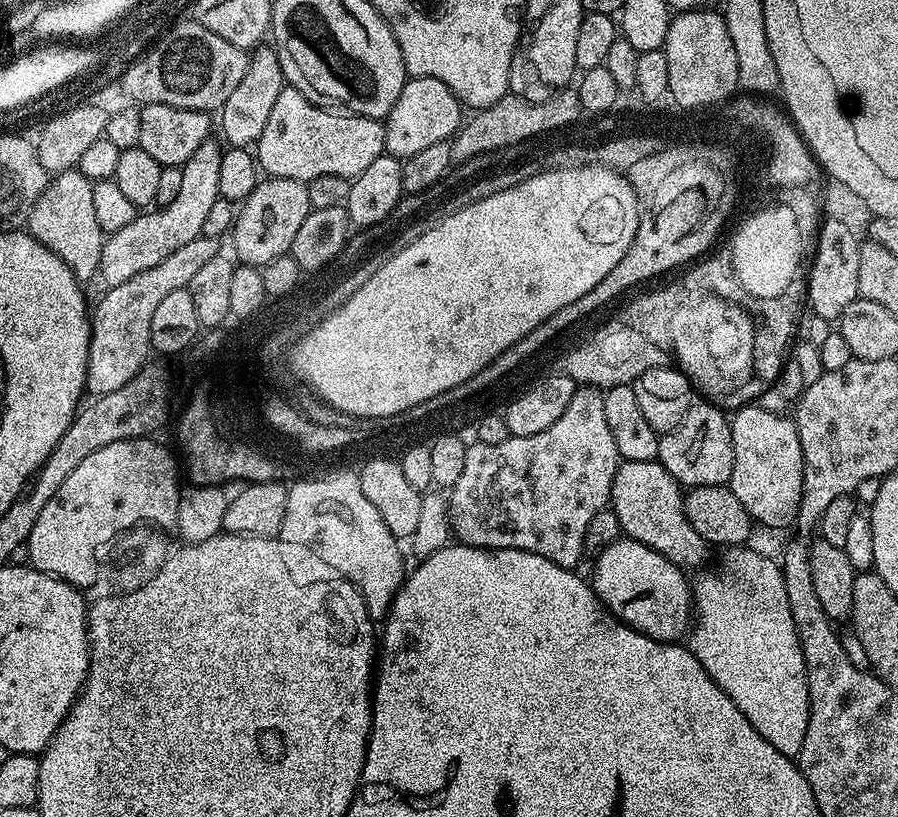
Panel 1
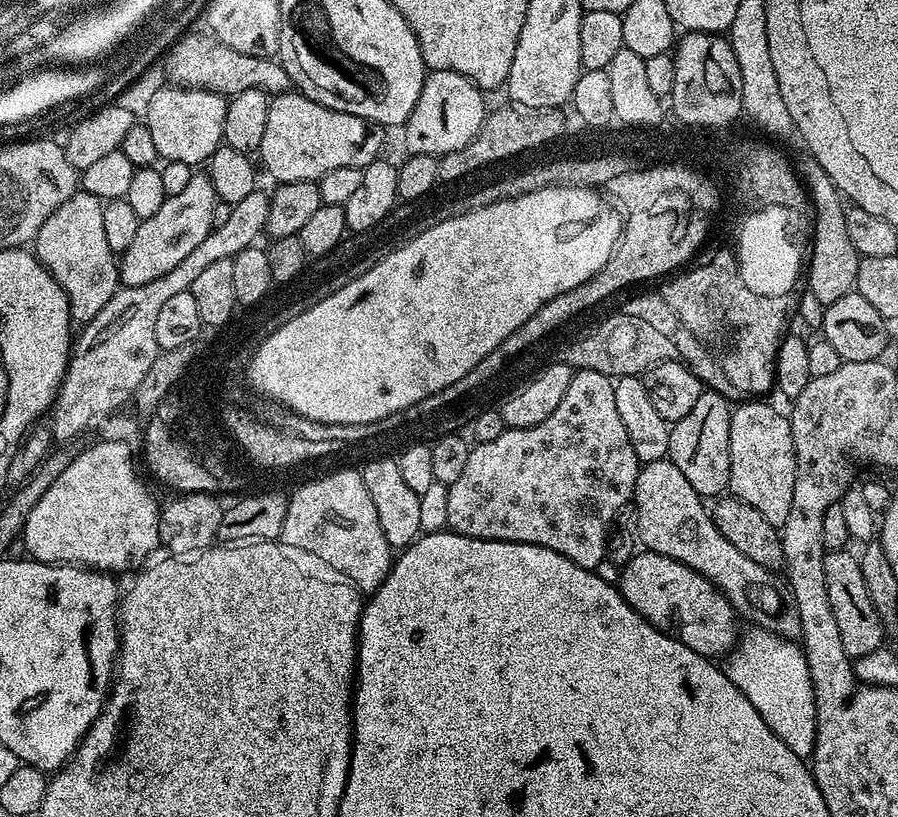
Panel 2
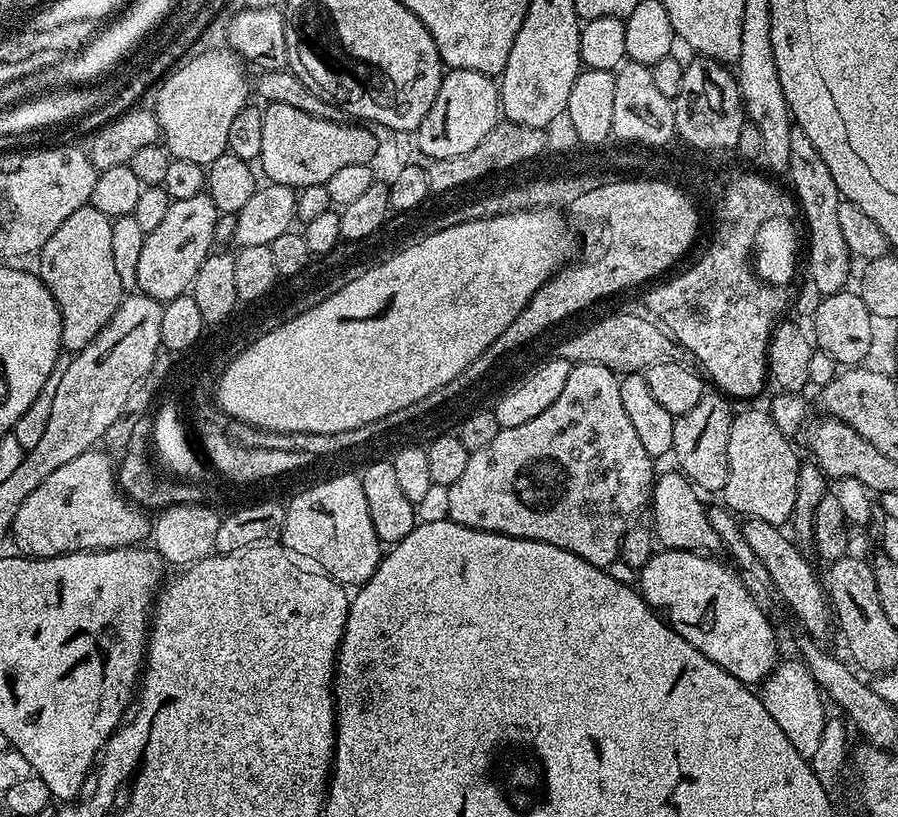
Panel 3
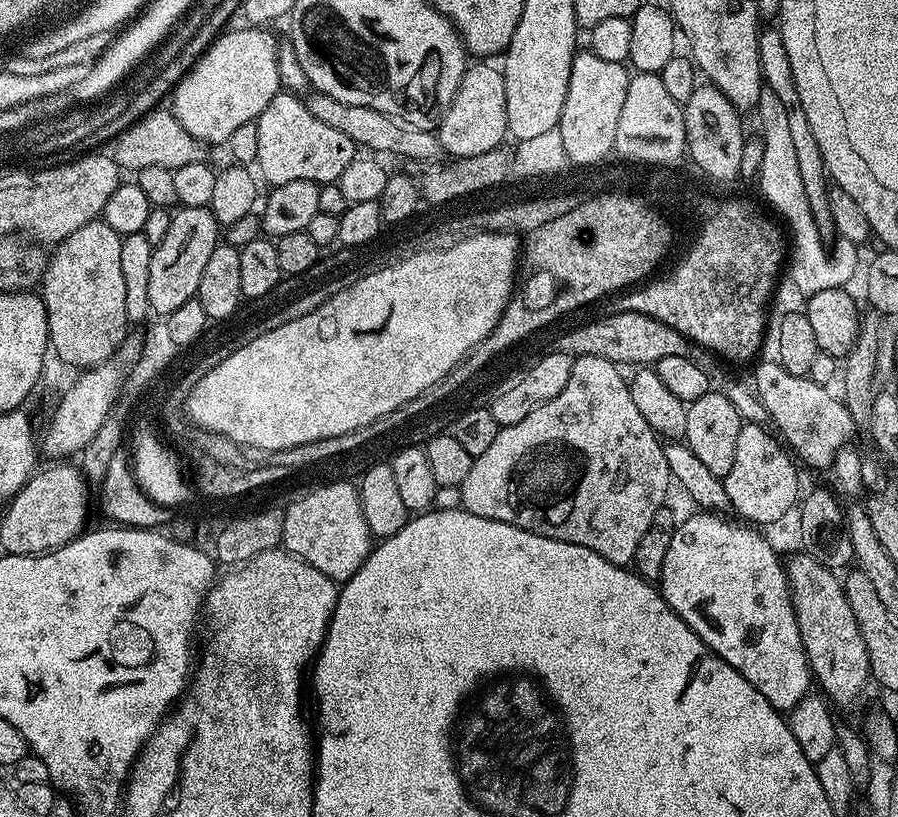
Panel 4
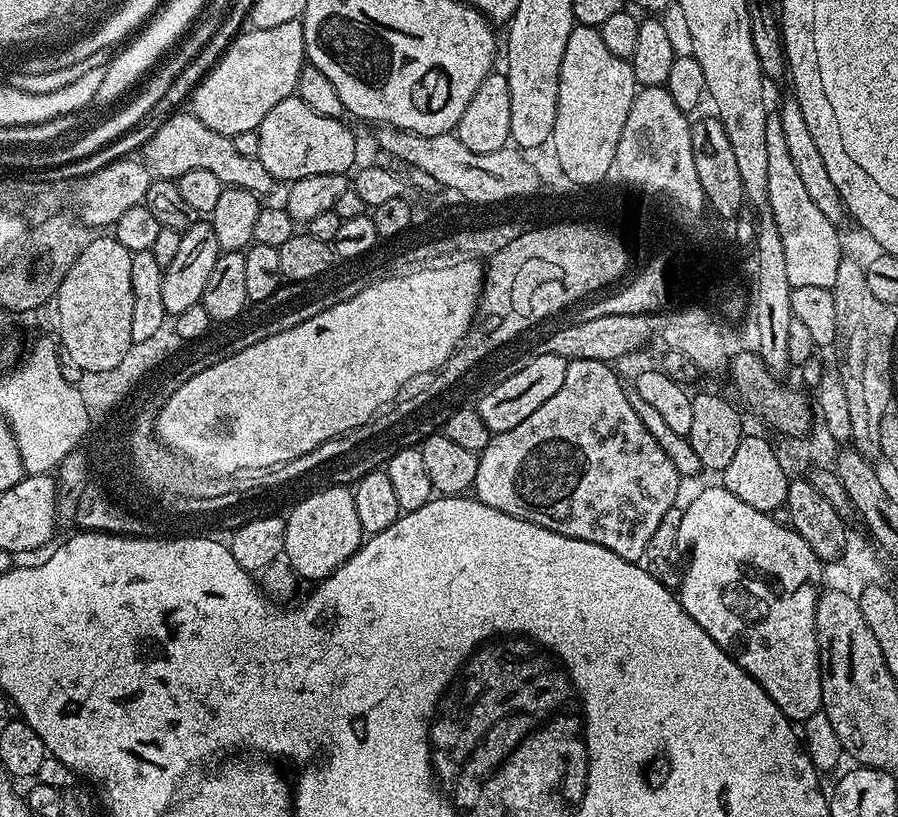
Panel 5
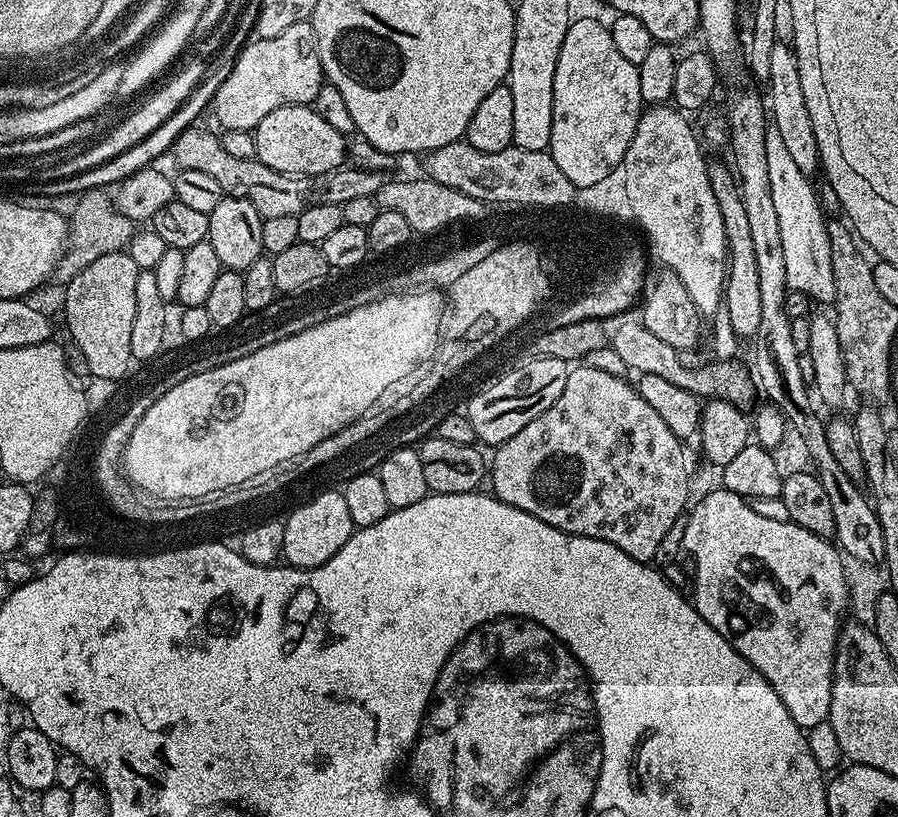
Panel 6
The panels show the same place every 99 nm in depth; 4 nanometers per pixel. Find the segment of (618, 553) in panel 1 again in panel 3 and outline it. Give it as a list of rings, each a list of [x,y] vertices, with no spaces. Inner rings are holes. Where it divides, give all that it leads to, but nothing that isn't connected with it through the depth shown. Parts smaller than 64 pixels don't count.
[[[676,548],[656,550],[638,570],[638,591],[653,612],[663,617],[668,627],[674,629],[679,636],[686,638],[686,642],[690,642],[694,650],[706,654],[710,662],[724,668],[743,684],[756,686],[768,677],[778,663],[776,632],[772,629],[767,614],[756,605],[755,598],[748,593],[749,585],[742,579],[741,573],[729,568],[719,564],[716,558],[708,554],[679,552]]]

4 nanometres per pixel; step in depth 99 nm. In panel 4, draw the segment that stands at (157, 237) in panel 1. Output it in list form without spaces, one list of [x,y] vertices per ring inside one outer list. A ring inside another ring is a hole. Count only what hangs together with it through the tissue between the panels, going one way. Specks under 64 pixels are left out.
[[[181,207],[171,215],[169,230],[162,242],[153,247],[150,258],[150,306],[160,318],[168,317],[178,310],[178,306],[196,299],[198,282],[202,282],[202,270],[222,236],[211,207]]]

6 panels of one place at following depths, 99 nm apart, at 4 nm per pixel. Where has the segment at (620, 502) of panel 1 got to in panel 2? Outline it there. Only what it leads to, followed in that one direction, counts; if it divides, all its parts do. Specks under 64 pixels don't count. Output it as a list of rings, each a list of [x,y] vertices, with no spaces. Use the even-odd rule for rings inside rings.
[[[670,459],[650,462],[643,465],[636,479],[636,489],[632,492],[632,500],[636,504],[636,528],[638,540],[647,551],[657,552],[666,558],[674,558],[686,566],[690,566],[698,574],[702,574],[708,579],[715,588],[724,593],[732,607],[736,609],[741,617],[744,616],[757,628],[763,628],[766,632],[774,632],[777,636],[787,640],[800,640],[802,634],[802,618],[798,618],[796,603],[793,602],[791,595],[783,583],[776,581],[777,573],[771,568],[758,566],[758,562],[750,562],[742,550],[738,550],[731,542],[726,542],[718,530],[716,524],[712,521],[712,513],[706,507],[705,501],[690,486],[686,474],[674,466]]]

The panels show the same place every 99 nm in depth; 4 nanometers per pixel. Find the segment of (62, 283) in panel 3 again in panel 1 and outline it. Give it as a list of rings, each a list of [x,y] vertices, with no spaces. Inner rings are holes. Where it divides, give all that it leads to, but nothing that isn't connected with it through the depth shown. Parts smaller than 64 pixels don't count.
[[[77,170],[55,173],[28,211],[26,221],[28,235],[58,254],[58,258],[62,258],[62,262],[70,266],[76,279],[81,282],[97,279],[100,248],[106,239],[106,233],[98,226],[98,218],[94,214],[92,185],[93,181]]]

